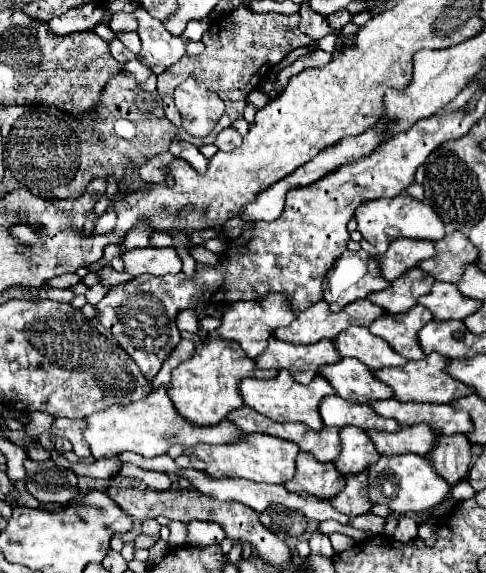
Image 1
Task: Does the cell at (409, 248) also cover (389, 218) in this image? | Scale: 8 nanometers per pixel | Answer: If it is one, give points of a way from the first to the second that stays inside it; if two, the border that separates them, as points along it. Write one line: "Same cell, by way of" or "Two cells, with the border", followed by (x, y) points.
Two cells, with the border (363, 238), (369, 241), (371, 245), (374, 245), (377, 251), (380, 252), (385, 252), (391, 241), (399, 237), (434, 242)

